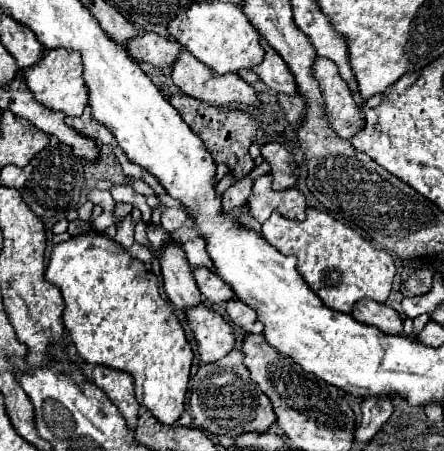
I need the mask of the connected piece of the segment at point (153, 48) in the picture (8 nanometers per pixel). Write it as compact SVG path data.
M138 32L138 36L126 42L128 54L138 62L150 62L154 66L170 66L178 58L178 42L162 38L154 32Z

